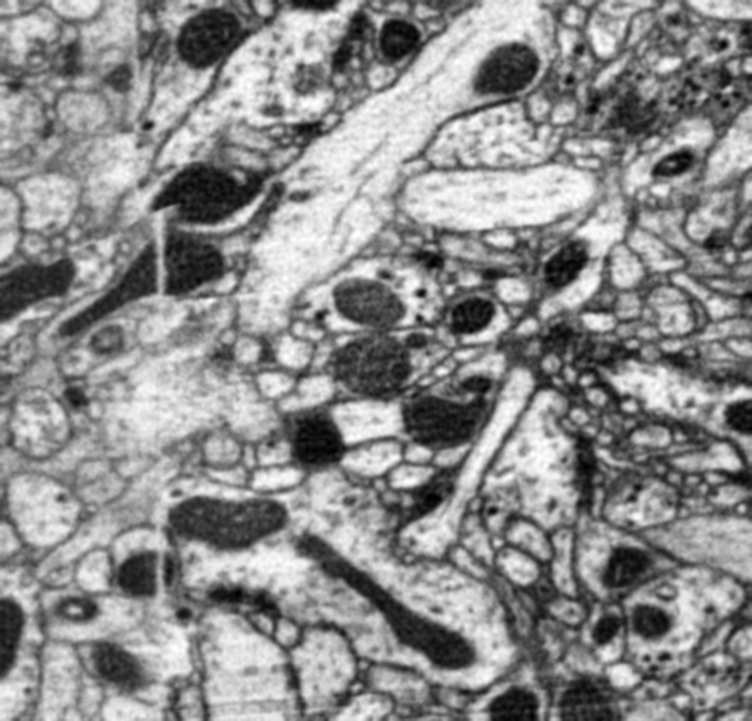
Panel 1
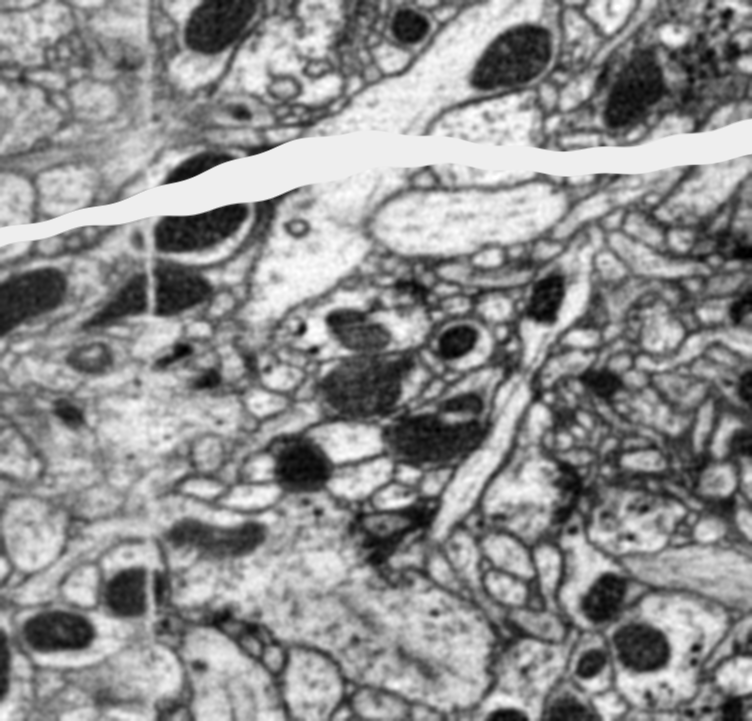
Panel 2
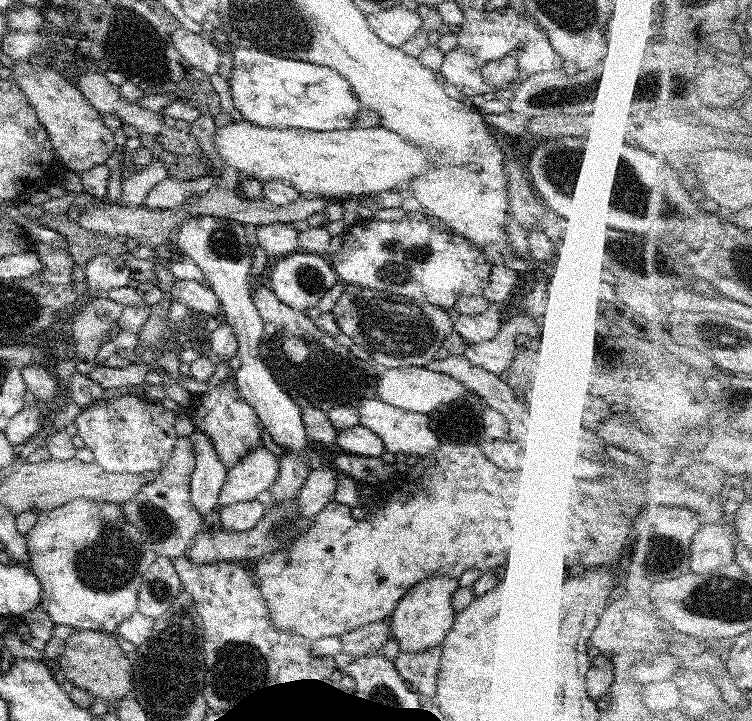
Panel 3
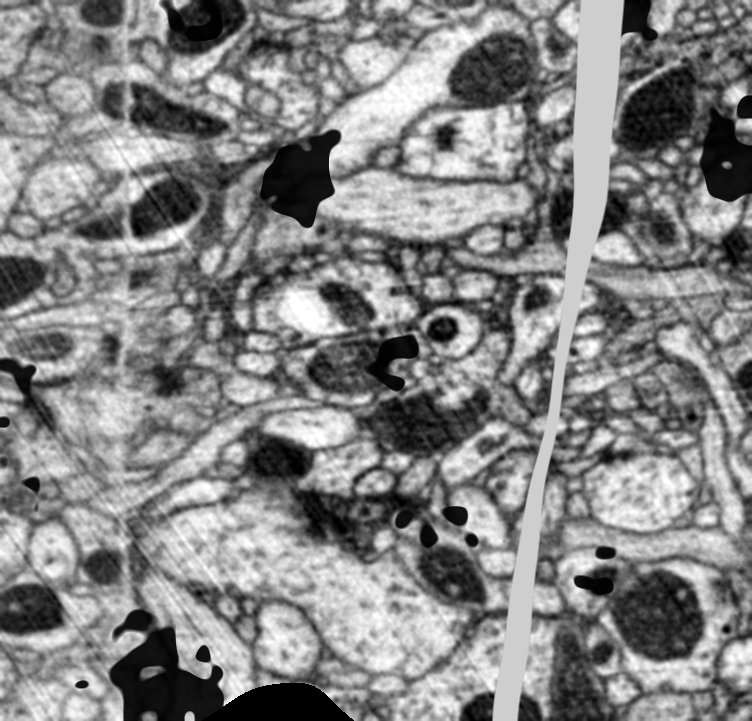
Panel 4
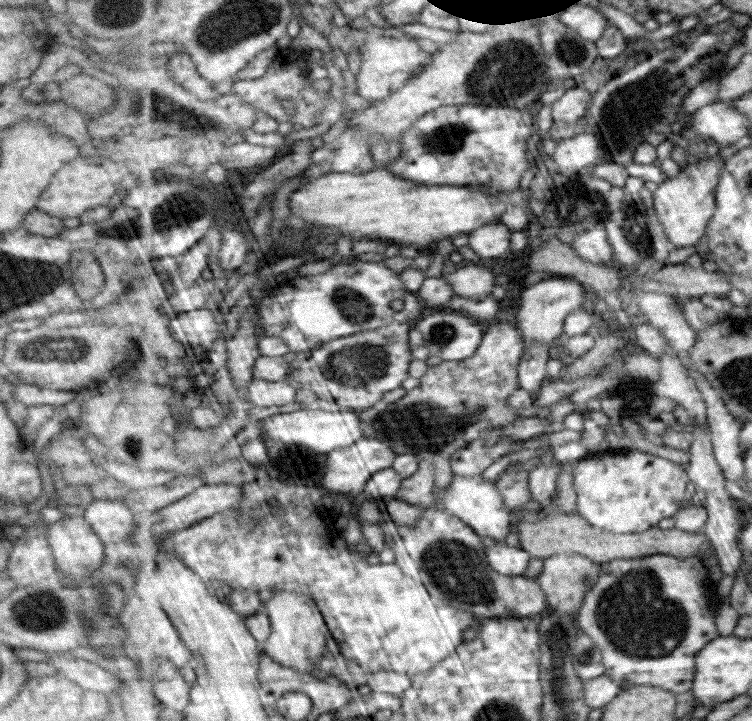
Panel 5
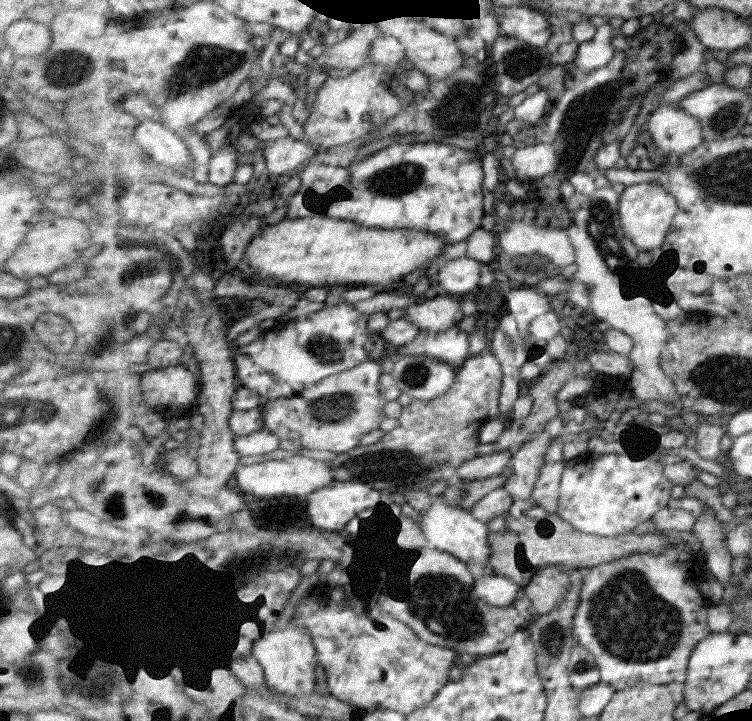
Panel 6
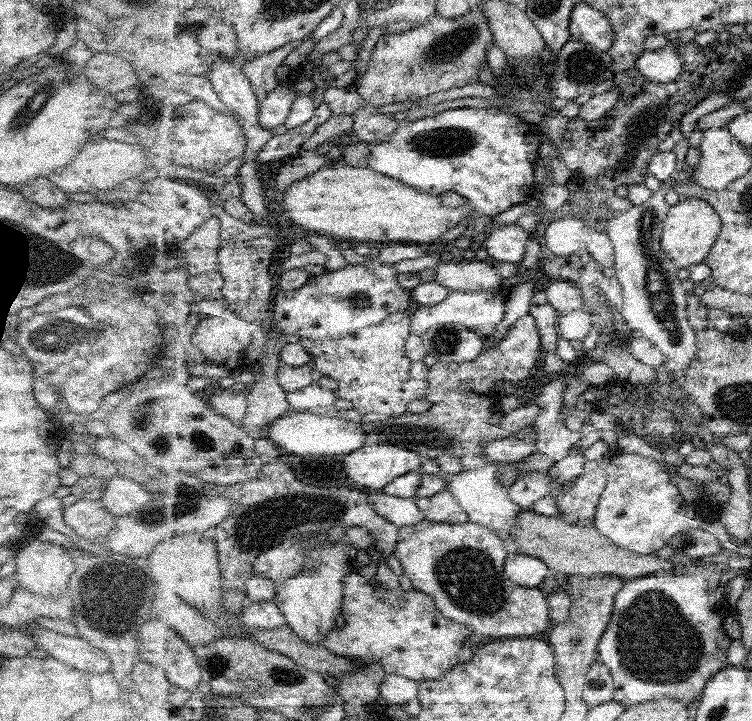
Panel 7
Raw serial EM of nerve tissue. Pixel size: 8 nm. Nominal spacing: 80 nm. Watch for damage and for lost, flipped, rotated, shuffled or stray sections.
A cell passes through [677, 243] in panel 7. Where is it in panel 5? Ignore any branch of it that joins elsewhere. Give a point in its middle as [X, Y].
[685, 205]

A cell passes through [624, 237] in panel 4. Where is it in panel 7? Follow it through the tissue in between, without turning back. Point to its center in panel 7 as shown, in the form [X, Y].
[570, 236]

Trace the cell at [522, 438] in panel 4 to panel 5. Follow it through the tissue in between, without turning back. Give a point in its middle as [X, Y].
[472, 461]

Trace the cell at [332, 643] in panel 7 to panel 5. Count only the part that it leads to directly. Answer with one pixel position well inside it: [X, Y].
[387, 621]

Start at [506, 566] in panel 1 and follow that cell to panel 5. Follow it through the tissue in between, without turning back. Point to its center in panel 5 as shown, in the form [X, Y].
[508, 561]

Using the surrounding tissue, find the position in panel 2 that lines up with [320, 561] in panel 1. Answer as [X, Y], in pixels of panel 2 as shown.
[310, 585]

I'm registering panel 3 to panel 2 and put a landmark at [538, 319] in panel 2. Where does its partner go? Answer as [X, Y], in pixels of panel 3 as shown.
[229, 253]

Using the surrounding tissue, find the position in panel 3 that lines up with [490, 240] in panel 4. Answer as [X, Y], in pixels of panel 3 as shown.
[274, 191]

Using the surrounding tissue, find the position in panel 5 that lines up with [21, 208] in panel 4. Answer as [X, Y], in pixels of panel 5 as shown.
[41, 210]

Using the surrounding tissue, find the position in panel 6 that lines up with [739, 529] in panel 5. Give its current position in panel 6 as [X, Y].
[726, 525]

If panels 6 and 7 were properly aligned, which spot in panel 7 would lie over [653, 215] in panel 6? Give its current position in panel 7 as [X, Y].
[701, 230]

